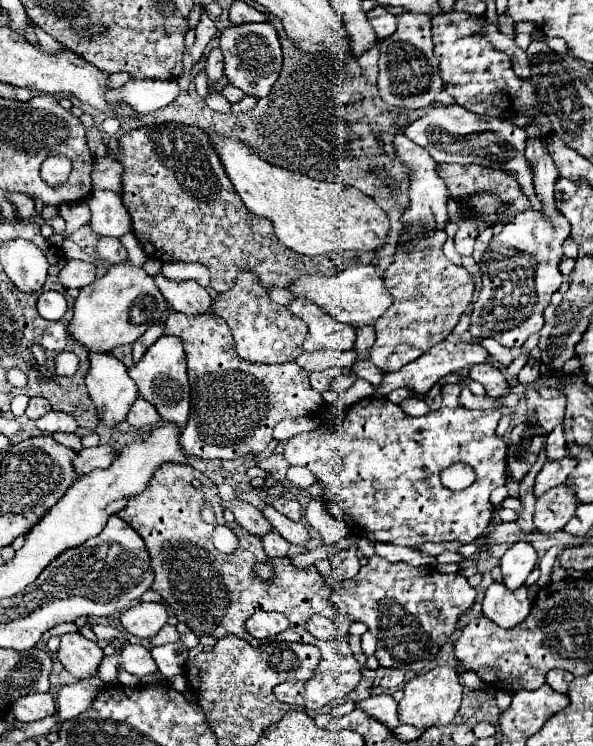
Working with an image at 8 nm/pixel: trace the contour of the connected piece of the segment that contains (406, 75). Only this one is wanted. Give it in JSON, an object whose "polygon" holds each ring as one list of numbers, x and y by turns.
{"polygon":[[399,14,397,16,397,32,381,42,381,58,379,58,379,78,377,88,379,96,397,110,415,110,435,104,437,94,445,88,439,72,439,60,433,54,431,40,431,18,423,14]]}

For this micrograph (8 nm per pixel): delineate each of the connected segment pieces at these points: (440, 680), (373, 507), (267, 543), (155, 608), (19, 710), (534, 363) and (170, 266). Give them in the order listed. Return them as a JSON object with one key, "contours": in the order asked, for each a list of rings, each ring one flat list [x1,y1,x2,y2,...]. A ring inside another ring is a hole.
{"contours":[[[439,666,433,668,427,674,415,676,407,686,405,686,405,696,399,702,399,720,403,724,415,726,415,728,431,728,431,726,445,726,451,724,453,718,457,716,463,700,463,686,459,682,459,674,453,666]],[[444,393,439,410,419,418,407,416,387,398,371,396,349,408,345,420,339,422,339,430,323,426,287,440,283,446,283,456,289,464,301,464,309,468,317,480,323,482,323,498,327,500,327,508,351,530,353,536,401,546,421,546,425,542,447,540,469,544,487,532,487,526,493,518,493,504,489,502,491,490,507,482,507,444,503,438,495,436,495,428,501,418,499,410,467,410,459,406,457,394],[457,462,473,466,477,474,477,480,461,492,453,492,441,486,439,480,441,470]],[[267,532,263,538,263,546,265,546,265,552,269,558,277,558,277,556,287,556,287,550,289,550,289,542,279,534,279,532]],[[141,602,121,612,123,628,137,638,153,638,165,626,167,618,165,606,157,602]],[[27,694,21,696,15,704,11,714,21,720,21,722,35,722,35,720,43,720,47,716,55,714,55,702,53,696,47,694]],[[531,358,525,366,523,366,523,370,519,372,519,382,523,384,523,386,533,386,537,380,539,380,539,360,537,358]],[[165,262,163,264,163,276,173,282,185,282,185,280,195,280,199,286,207,288,209,286,209,272,203,268,203,264,183,264,183,262]]]}

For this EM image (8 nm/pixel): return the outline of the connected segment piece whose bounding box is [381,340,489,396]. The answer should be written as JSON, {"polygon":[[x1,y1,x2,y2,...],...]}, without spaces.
{"polygon":[[443,340,443,344,435,344,435,348,431,348,431,352,425,352,423,356,419,356,419,360,415,360,415,364,407,364,407,368,401,368,399,372,385,374,385,380,381,384,381,392,387,396,395,388,407,388,407,390,411,390,415,394,427,394,431,390,431,386,437,384,443,376,459,372,465,366,487,362,487,358,489,358,489,352,479,344]]}

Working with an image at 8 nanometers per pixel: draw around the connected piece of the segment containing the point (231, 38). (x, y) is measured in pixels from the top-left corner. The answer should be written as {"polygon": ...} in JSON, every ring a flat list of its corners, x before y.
{"polygon":[[263,22,263,24,241,24,241,26,231,26,227,28,221,38,221,52,225,58,225,74,229,82,237,88,241,88,245,94,263,98,269,94,271,86,275,84,281,68,281,46,277,32,273,24]]}

